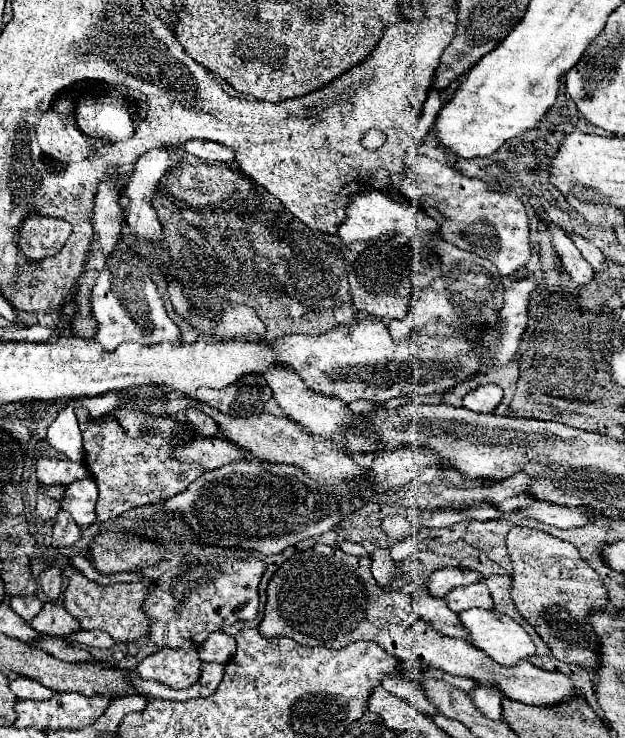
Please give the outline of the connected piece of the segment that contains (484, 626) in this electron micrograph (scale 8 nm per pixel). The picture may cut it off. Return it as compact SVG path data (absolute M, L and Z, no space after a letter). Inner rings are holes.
M468 609L466 613L458 615L462 627L468 631L468 643L474 645L476 649L482 649L490 659L494 659L496 663L510 667L520 659L526 659L530 655L534 655L534 643L530 639L530 635L524 631L522 625L518 625L514 619L510 619L504 613L498 611L486 611L486 609Z

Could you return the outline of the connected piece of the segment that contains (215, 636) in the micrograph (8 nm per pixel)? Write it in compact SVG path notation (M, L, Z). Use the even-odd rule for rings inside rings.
M214 631L198 647L198 653L200 653L202 661L228 663L232 659L232 655L236 653L236 641L232 635L226 635L224 631Z

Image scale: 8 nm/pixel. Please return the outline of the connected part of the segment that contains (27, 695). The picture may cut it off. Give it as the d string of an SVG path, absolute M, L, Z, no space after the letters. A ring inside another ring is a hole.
M18 677L10 681L10 689L18 699L50 699L54 695L52 689L28 679L28 677Z

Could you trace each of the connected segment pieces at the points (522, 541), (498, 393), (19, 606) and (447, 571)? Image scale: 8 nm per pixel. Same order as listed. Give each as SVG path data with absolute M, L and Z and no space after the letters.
M512 527L506 545L514 565L510 595L520 615L536 629L542 641L546 641L558 661L596 671L600 667L600 641L588 617L592 611L606 611L608 591L602 579L582 561L572 543L538 529Z
M496 384L479 386L464 397L464 407L477 413L493 413L503 398L503 390Z
M12 597L10 607L26 621L30 623L42 609L42 603L38 597Z
M444 567L444 569L438 569L438 571L434 571L430 575L430 579L428 579L428 591L434 597L444 597L452 587L470 585L470 583L478 583L478 581L480 581L480 573L478 571Z

